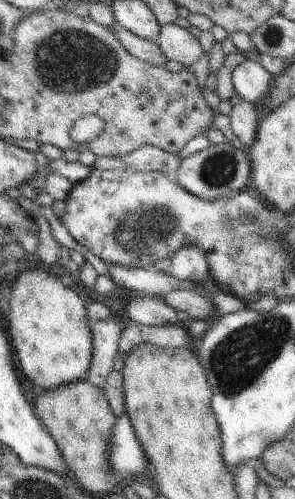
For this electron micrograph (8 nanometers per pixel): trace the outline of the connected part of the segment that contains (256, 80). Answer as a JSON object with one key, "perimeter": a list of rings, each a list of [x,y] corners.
{"perimeter":[[[249,59],[237,65],[232,76],[235,93],[253,104],[264,101],[273,81],[274,76],[260,64],[260,61]]]}

